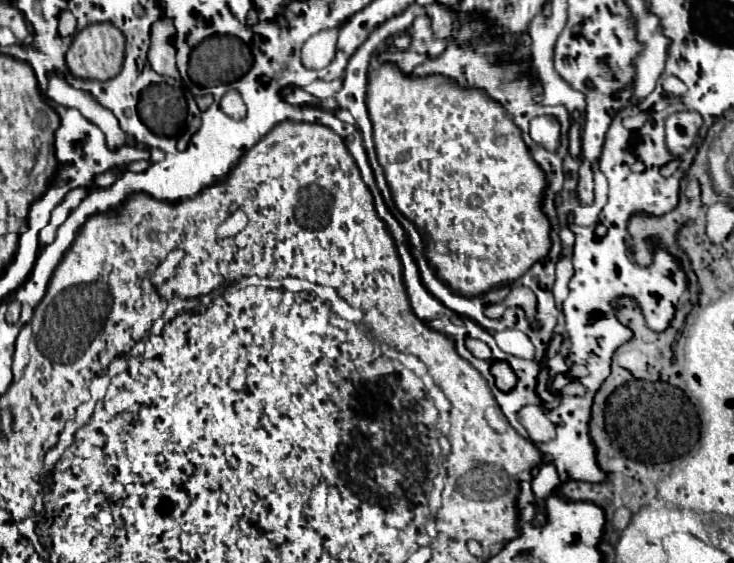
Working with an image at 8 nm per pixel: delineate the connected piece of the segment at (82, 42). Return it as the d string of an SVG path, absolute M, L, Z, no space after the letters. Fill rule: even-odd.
M97 22L83 28L77 36L73 36L73 44L65 56L69 70L77 78L89 78L89 80L111 80L121 72L125 58L125 36L117 26L111 26L111 22Z

